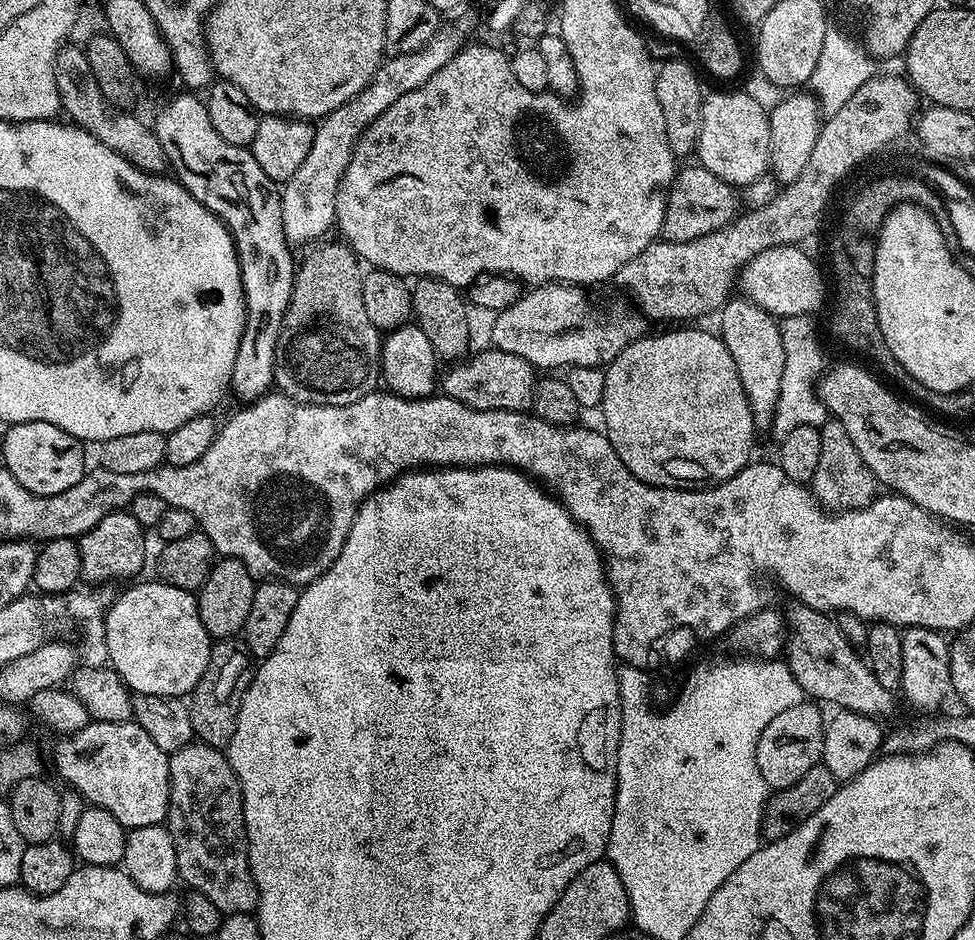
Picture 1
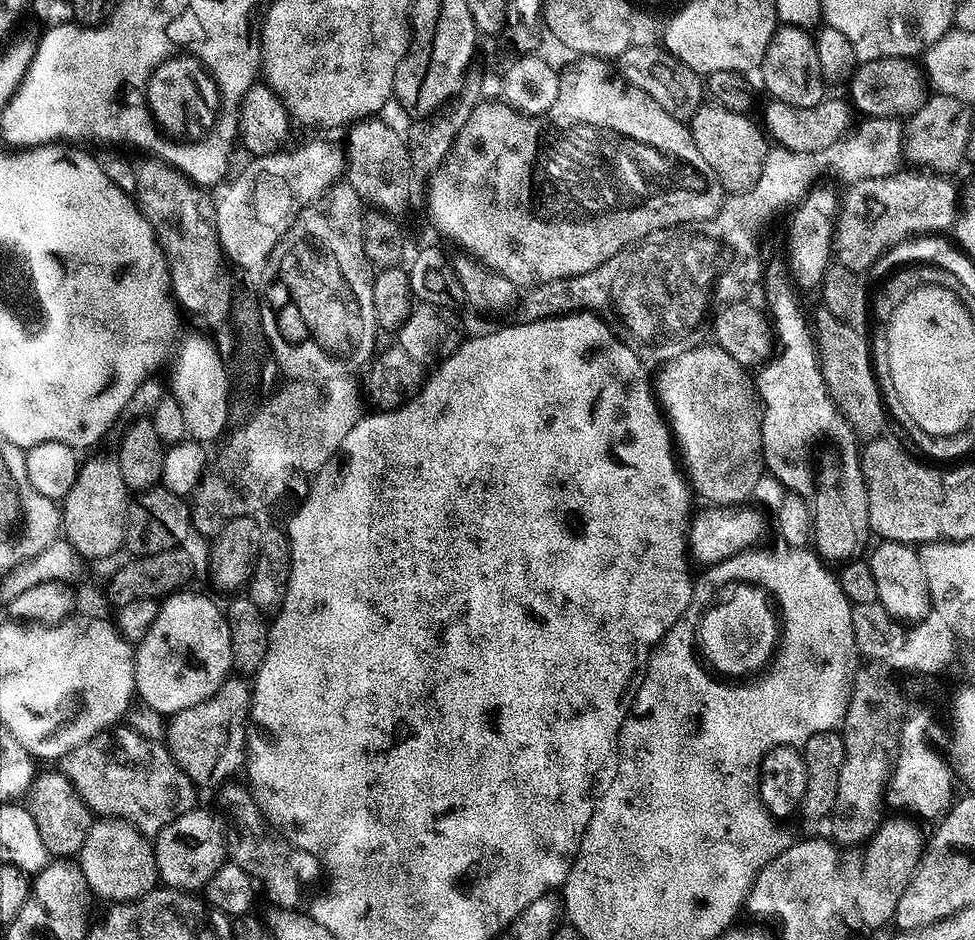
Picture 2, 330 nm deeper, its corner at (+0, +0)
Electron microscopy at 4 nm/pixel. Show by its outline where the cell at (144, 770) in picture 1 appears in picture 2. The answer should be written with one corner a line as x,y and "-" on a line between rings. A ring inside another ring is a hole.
127,726
99,732
90,742
74,746
60,757
58,768
97,817
125,820
149,838
198,804
196,785
176,765
167,747
161,741
142,738

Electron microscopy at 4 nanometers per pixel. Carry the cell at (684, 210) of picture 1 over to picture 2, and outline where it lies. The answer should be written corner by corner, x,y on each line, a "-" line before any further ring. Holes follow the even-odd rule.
897,171
891,176
870,178
851,185
848,192
838,204
834,216
834,231
832,234
832,250
835,263
857,274
864,274
872,267
872,263
895,244
915,237
917,234
940,234
953,227
958,211
958,188
951,184
951,179
940,174
919,174
917,171

